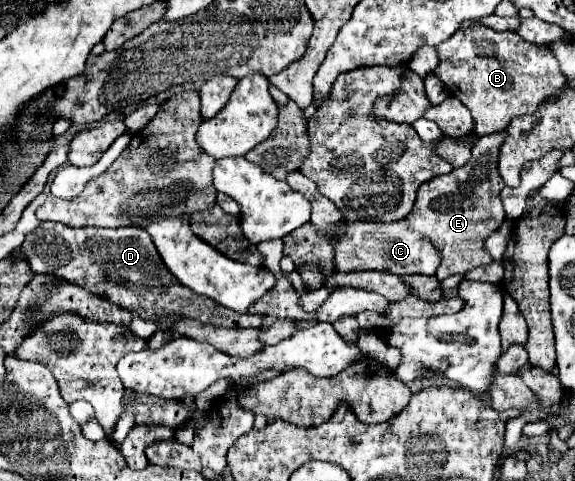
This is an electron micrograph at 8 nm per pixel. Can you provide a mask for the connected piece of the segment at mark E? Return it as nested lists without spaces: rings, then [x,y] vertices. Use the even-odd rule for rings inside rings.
[[[503,131],[483,135],[473,147],[469,163],[459,169],[453,169],[447,175],[433,177],[423,183],[417,191],[417,201],[407,215],[407,221],[413,231],[427,237],[441,255],[441,265],[437,269],[437,279],[443,281],[451,275],[463,275],[465,271],[481,265],[489,265],[491,257],[483,251],[483,239],[491,235],[495,227],[501,227],[505,221],[505,211],[499,199],[501,189],[505,187],[503,179],[497,173],[497,155],[503,143]]]

